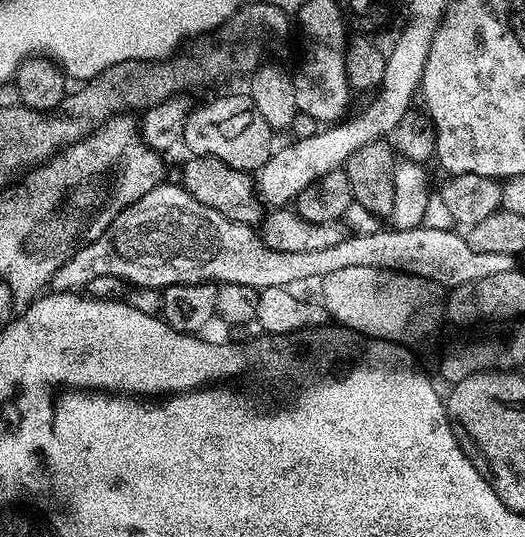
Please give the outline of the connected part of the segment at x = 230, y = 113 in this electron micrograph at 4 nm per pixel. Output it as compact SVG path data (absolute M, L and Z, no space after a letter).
M248 92L234 93L209 110L202 111L191 120L185 130L183 146L189 149L193 160L202 162L218 162L224 166L248 166L260 168L270 158L273 144L274 119L268 118L255 104L255 100Z

